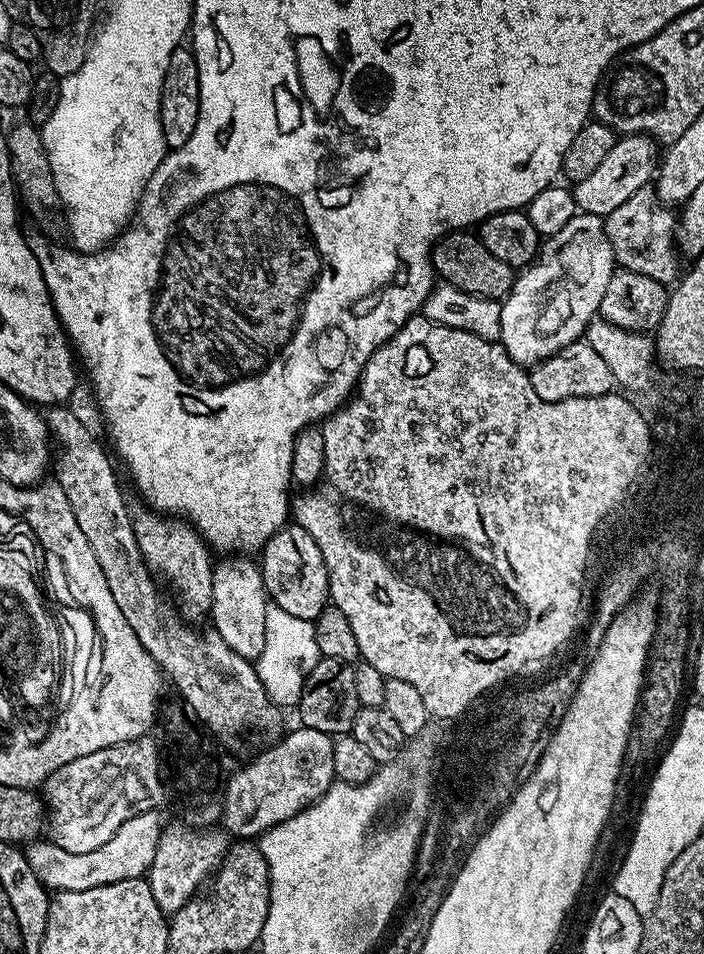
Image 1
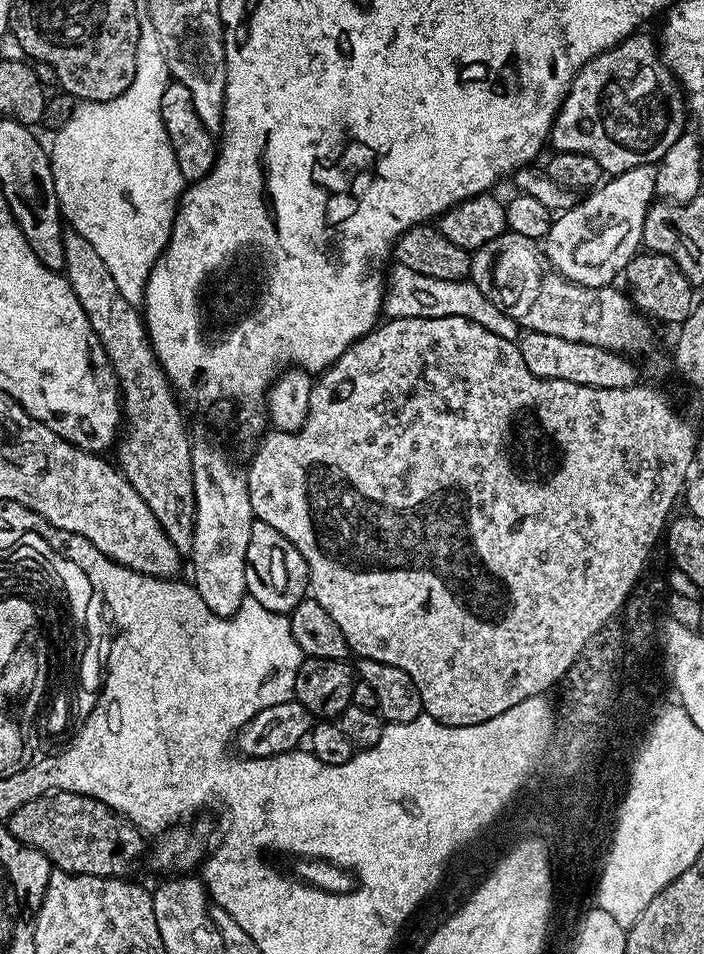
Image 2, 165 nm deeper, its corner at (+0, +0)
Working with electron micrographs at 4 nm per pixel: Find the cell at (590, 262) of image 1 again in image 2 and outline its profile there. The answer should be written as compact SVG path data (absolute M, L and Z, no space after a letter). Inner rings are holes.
M643 164L626 170L621 176L605 179L570 210L559 213L542 241L553 268L571 284L587 288L609 287L641 247L646 214L657 195L656 171L653 165Z

